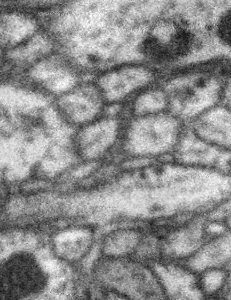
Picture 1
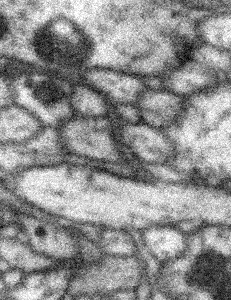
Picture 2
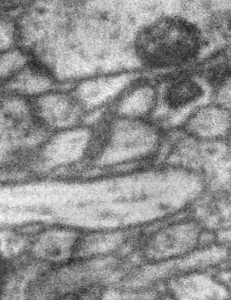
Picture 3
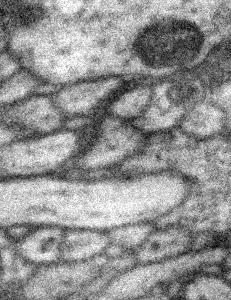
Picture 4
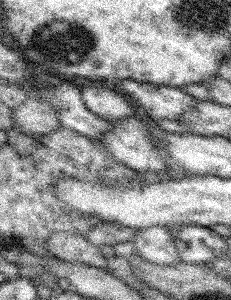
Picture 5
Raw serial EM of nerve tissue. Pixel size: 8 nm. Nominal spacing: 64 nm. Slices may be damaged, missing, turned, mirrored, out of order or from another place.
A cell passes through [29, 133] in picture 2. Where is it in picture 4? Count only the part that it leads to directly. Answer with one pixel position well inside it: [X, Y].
[203, 121]

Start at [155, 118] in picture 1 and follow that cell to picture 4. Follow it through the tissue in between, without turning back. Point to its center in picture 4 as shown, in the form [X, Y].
[115, 140]

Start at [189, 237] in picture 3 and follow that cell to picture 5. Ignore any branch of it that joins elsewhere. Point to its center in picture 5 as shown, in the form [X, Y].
[67, 248]

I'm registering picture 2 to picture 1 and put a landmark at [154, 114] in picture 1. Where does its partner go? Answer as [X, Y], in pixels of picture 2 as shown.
[76, 114]

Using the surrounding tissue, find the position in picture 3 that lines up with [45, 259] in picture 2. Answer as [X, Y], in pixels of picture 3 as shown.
[185, 259]

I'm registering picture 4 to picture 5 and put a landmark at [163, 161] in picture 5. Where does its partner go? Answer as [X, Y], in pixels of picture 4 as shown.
[67, 161]

